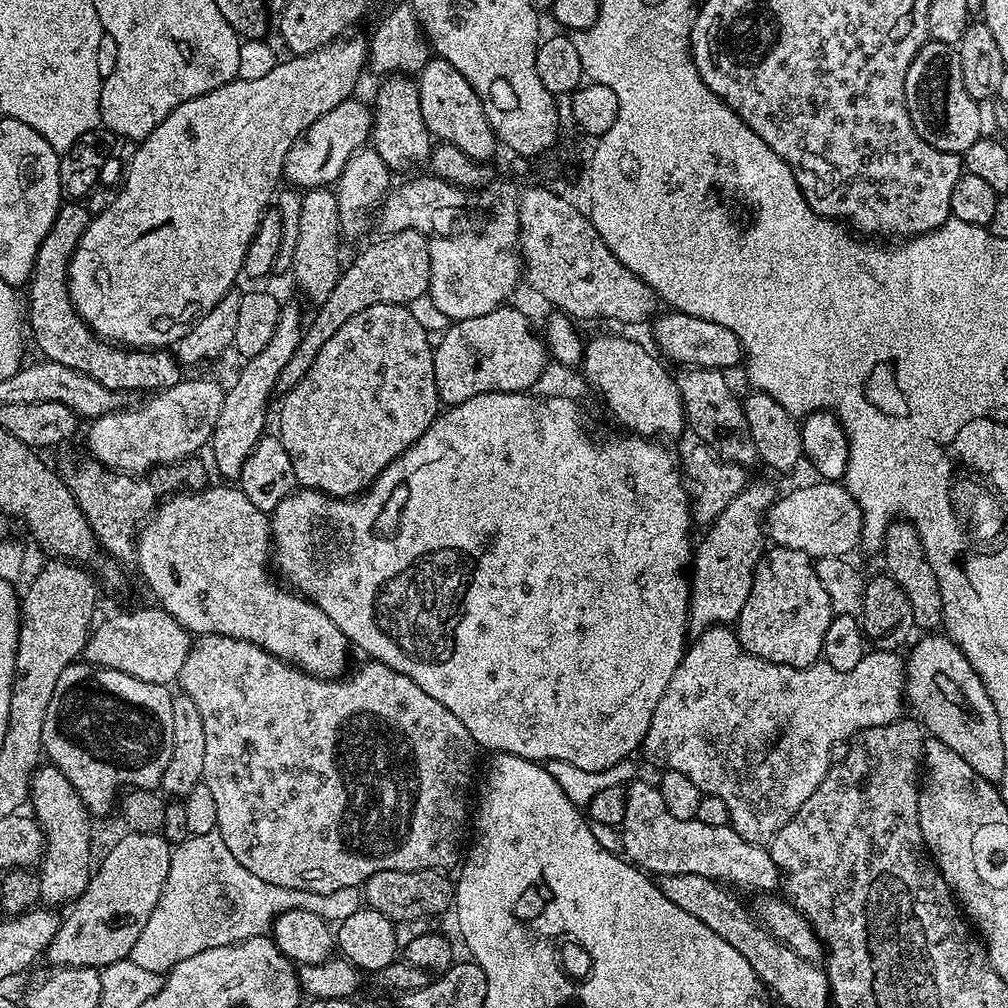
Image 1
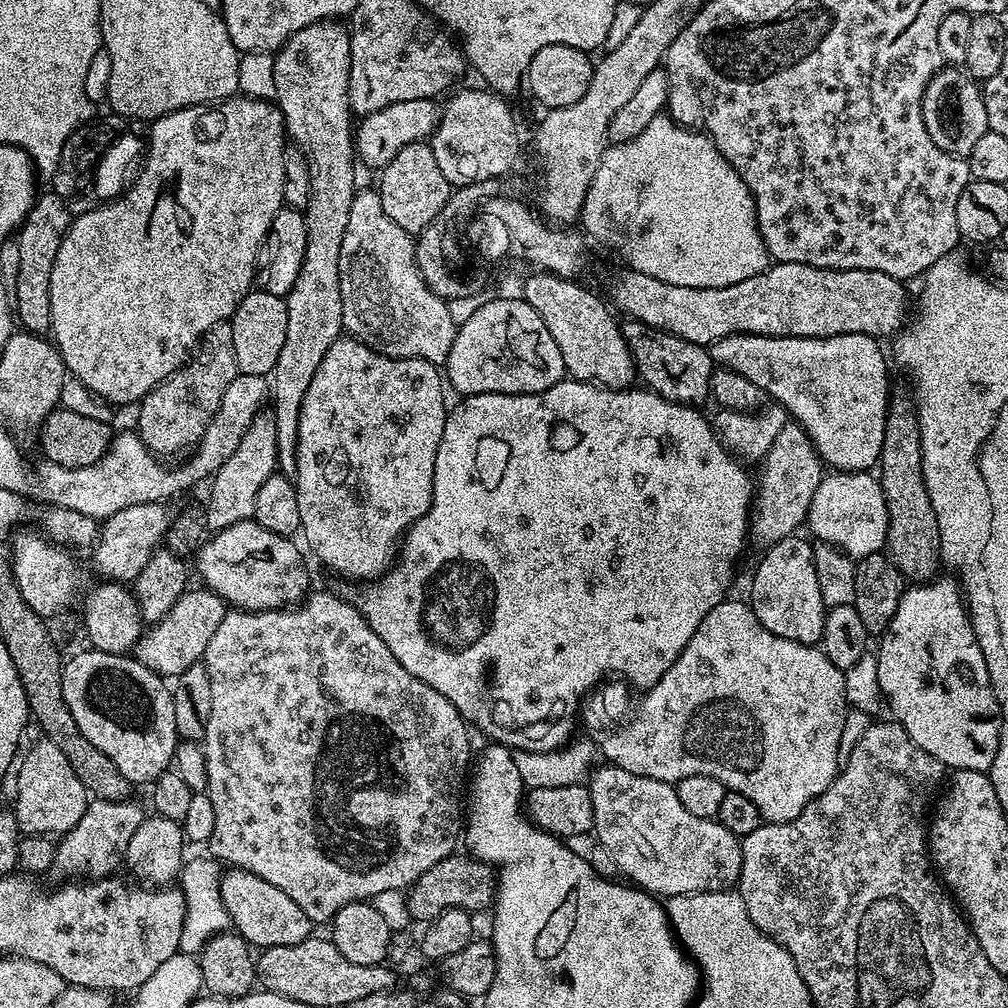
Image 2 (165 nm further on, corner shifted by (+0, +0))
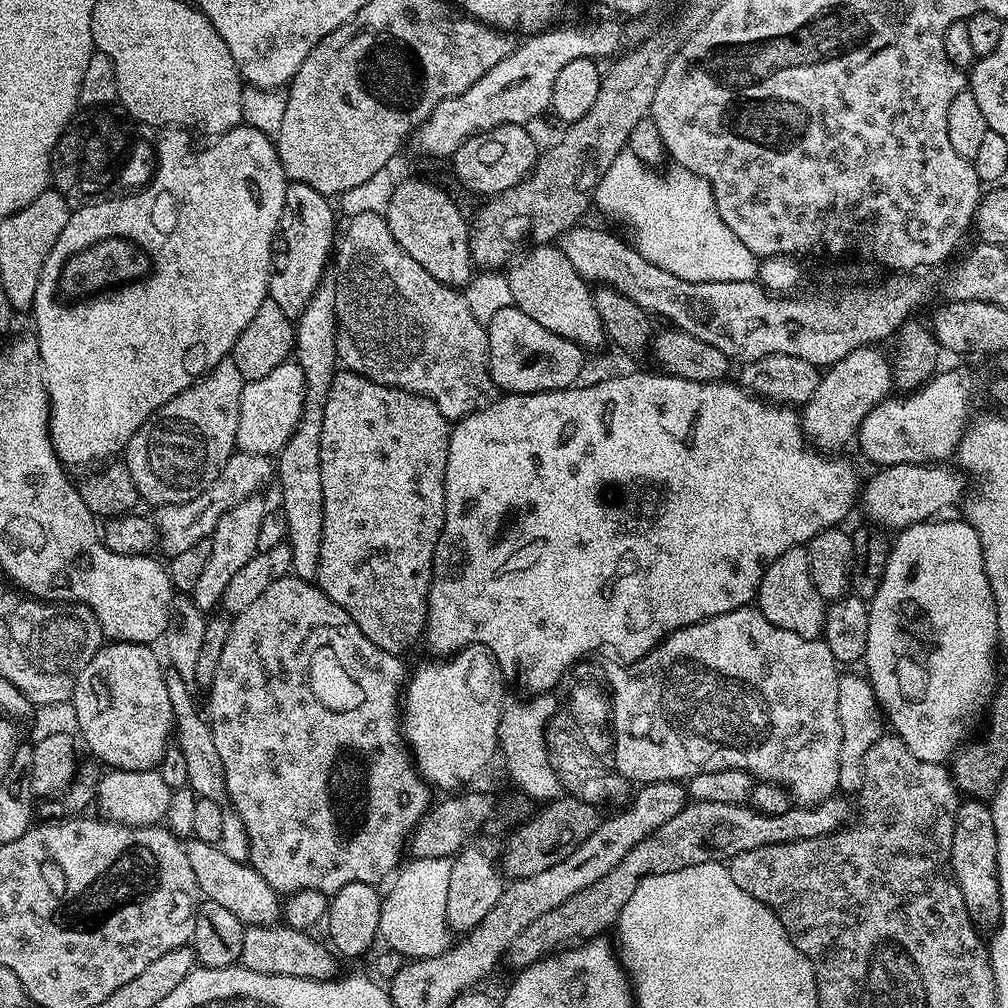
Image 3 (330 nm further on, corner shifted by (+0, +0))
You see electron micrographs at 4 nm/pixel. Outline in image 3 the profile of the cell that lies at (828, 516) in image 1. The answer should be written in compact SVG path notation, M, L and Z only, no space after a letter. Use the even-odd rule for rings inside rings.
M939 463L890 465L881 467L877 476L869 480L867 477L862 488L862 508L864 504L865 514L872 519L869 521L885 529L899 530L939 517L943 508L952 508L960 499L963 501L964 484L956 477L957 469L944 467L948 466Z

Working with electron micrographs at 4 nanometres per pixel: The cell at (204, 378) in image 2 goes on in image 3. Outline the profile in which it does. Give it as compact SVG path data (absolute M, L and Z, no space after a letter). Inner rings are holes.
M225 358L189 388L170 398L170 402L163 404L157 412L150 414L146 422L142 422L122 453L122 463L130 470L130 478L134 478L141 501L149 500L152 506L181 504L202 494L202 490L220 473L222 466L226 466L232 453L237 451L238 410L245 383L242 374L238 374L238 366L234 366L232 359Z

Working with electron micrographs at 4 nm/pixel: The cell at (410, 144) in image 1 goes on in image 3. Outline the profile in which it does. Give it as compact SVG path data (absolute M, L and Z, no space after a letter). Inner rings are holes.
M404 180L388 200L386 219L394 242L438 282L449 288L463 289L474 277L472 251L468 248L469 221L464 220L455 202L428 180Z

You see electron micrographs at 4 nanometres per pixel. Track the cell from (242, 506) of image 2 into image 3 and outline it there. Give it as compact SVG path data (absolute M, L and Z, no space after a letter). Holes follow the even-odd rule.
M263 495L248 496L242 502L238 502L222 518L218 518L218 526L214 526L210 537L210 558L206 558L206 566L202 574L198 574L198 582L191 590L192 600L204 613L213 611L212 607L219 605L224 596L226 586L230 584L230 578L250 562L257 554L258 526L262 526L262 518L266 511Z

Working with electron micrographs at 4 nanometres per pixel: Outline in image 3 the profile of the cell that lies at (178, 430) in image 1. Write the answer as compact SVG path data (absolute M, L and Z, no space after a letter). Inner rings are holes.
M295 362L274 366L274 370L266 374L266 378L247 381L238 410L237 449L259 456L275 457L284 449L290 434L294 434L303 409L304 375Z

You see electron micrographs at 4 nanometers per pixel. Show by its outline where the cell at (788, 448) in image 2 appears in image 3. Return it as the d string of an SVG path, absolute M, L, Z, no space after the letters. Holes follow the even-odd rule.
M879 347L859 348L842 362L833 364L821 375L818 390L802 405L800 426L807 443L825 453L836 454L843 444L852 444L860 423L879 403L893 395L892 360L879 352Z

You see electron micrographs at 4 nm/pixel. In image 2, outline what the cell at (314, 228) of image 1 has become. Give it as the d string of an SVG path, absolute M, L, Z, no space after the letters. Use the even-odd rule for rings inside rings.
M339 19L320 20L317 24L298 30L275 53L274 60L274 97L275 103L284 115L284 126L291 143L300 149L310 174L310 194L308 204L302 209L306 222L306 254L302 258L302 270L294 278L294 286L288 291L286 310L286 342L278 362L270 373L270 415L278 434L278 454L276 462L283 475L292 478L296 474L296 447L298 446L298 418L302 414L302 398L318 371L322 357L336 340L341 339L342 290L338 258L342 254L342 237L346 235L346 222L350 219L350 206L354 202L356 168L358 157L354 143L354 113L350 102L348 83L350 78L350 38L352 33L347 23Z

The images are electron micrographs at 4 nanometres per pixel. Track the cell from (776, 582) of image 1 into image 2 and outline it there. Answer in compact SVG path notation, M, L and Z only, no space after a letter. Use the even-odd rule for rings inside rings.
M793 534L782 538L778 543L771 545L768 552L760 560L760 565L756 568L756 573L752 576L752 597L750 603L758 622L770 634L781 636L787 640L793 640L799 644L809 646L819 645L824 629L824 599L822 590L818 590L818 578L814 570L814 558L812 557L813 545L807 544L800 537L800 534Z

